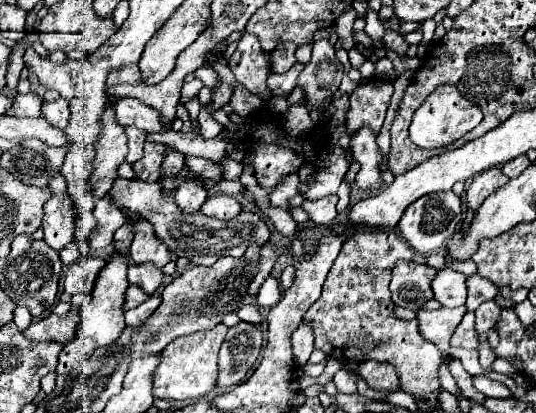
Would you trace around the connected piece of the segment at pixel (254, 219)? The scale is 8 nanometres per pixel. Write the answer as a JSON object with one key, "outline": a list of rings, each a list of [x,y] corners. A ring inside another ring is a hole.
{"outline":[[[117,177],[113,181],[113,187],[109,191],[109,197],[123,207],[127,213],[137,213],[145,217],[147,221],[153,223],[155,233],[169,251],[177,257],[187,257],[193,265],[213,265],[219,257],[231,255],[231,257],[241,257],[249,243],[259,241],[267,243],[269,241],[269,227],[265,225],[265,219],[257,215],[255,211],[241,211],[239,217],[233,221],[217,221],[201,211],[197,213],[183,213],[173,197],[163,197],[161,195],[161,185],[159,183],[149,183],[143,179],[123,179]]]}

